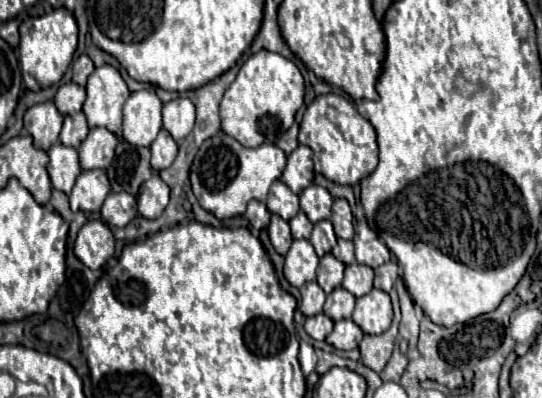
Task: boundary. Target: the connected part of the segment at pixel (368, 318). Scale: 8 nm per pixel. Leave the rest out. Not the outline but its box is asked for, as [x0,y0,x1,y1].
[353,289,393,335]

